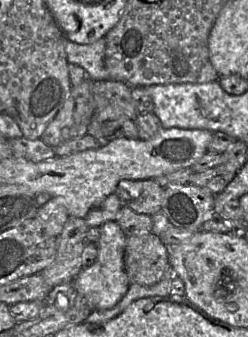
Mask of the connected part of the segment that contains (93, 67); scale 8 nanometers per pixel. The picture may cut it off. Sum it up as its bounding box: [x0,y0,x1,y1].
[64,37,108,81]

